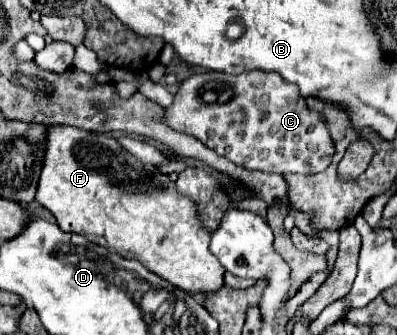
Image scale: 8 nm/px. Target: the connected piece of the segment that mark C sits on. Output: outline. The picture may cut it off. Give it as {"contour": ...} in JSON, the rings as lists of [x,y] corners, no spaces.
{"contour":[[[248,71],[240,75],[224,75],[224,73],[194,73],[184,79],[174,95],[172,105],[164,111],[164,123],[170,129],[192,135],[218,155],[230,159],[236,165],[242,165],[252,171],[264,173],[320,173],[324,171],[334,155],[334,145],[328,133],[328,125],[324,125],[324,117],[318,111],[310,111],[306,101],[298,95],[298,87],[286,83],[276,73],[264,71]]]}

